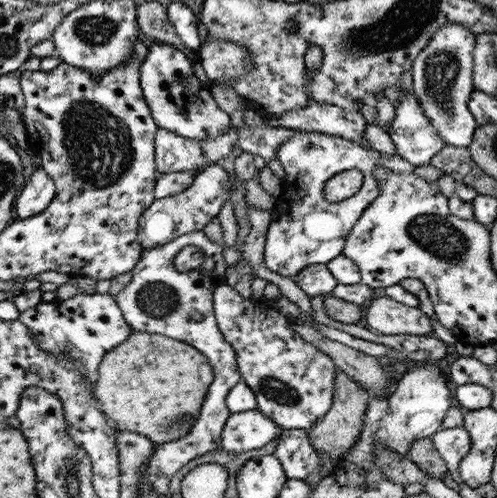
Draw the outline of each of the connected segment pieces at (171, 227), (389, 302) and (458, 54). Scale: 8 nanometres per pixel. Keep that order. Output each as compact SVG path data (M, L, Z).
M222 164L208 165L198 171L193 184L174 195L154 200L140 218L140 241L144 249L156 248L179 236L201 231L217 218L223 202L229 197L229 177Z
M386 296L374 298L365 312L365 323L382 335L426 336L435 333L431 318L419 307L411 307Z
M457 22L445 24L431 38L429 45L418 53L413 62L413 93L429 123L438 129L448 145L467 147L473 139L477 122L468 108L473 85L473 50L476 34Z

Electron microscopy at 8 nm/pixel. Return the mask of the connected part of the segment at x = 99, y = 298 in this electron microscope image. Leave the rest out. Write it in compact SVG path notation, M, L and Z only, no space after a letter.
M108 292L84 293L66 300L40 301L40 304L28 308L19 314L18 320L27 326L28 332L34 334L38 346L52 356L66 356L72 362L78 362L76 370L82 380L95 394L95 386L99 380L99 370L105 354L117 348L133 335L132 327L126 322L124 312L117 305L116 297Z

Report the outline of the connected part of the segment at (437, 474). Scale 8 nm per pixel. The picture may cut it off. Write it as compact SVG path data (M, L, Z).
M431 437L413 442L407 456L412 462L416 462L420 470L426 471L432 479L444 480L444 475L447 472L446 464L434 446Z

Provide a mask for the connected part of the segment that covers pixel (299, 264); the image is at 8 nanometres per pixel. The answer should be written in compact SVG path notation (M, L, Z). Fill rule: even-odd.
M298 132L296 135L283 140L278 149L278 162L286 172L283 192L276 197L276 206L272 208L268 232L266 233L263 263L282 277L294 279L302 269L310 265L325 265L333 258L340 257L345 248L345 242L360 215L370 206L379 195L379 182L373 175L377 163L393 172L413 172L415 166L404 160L400 155L381 154L378 151L365 149L351 140L316 132ZM358 169L363 174L363 185L360 190L346 200L340 202L326 202L323 197L325 182L336 173L345 170Z

